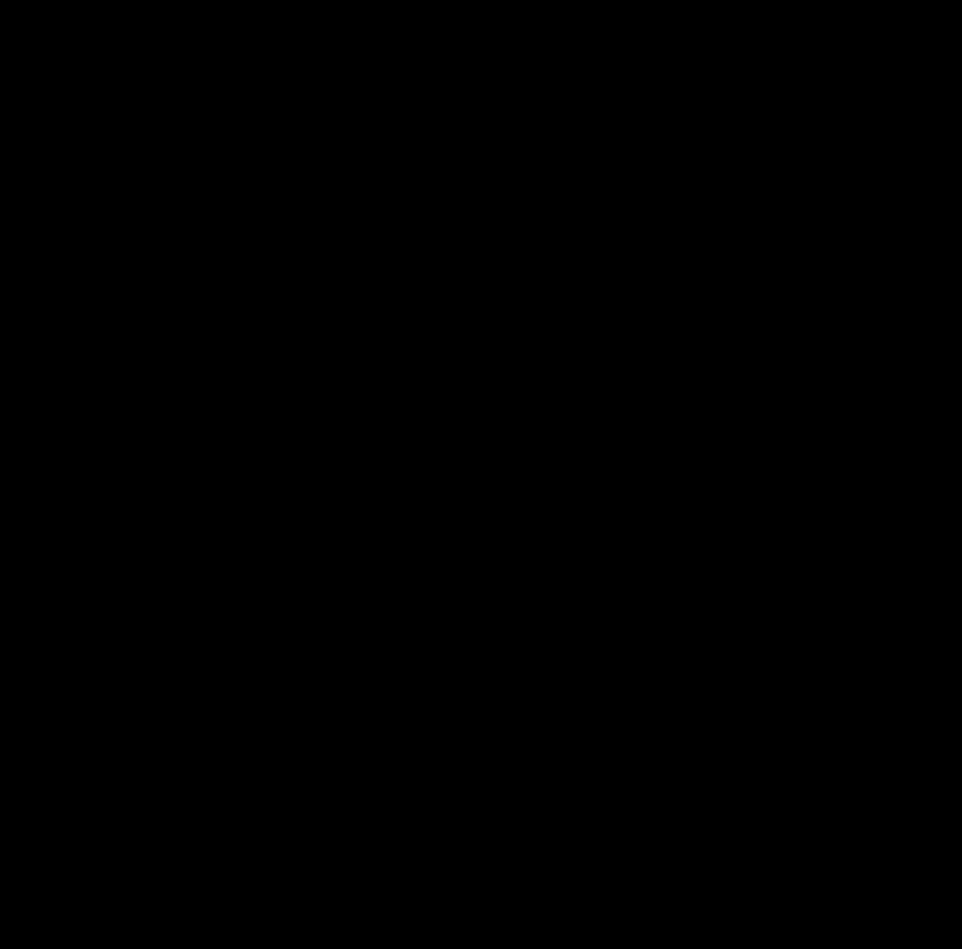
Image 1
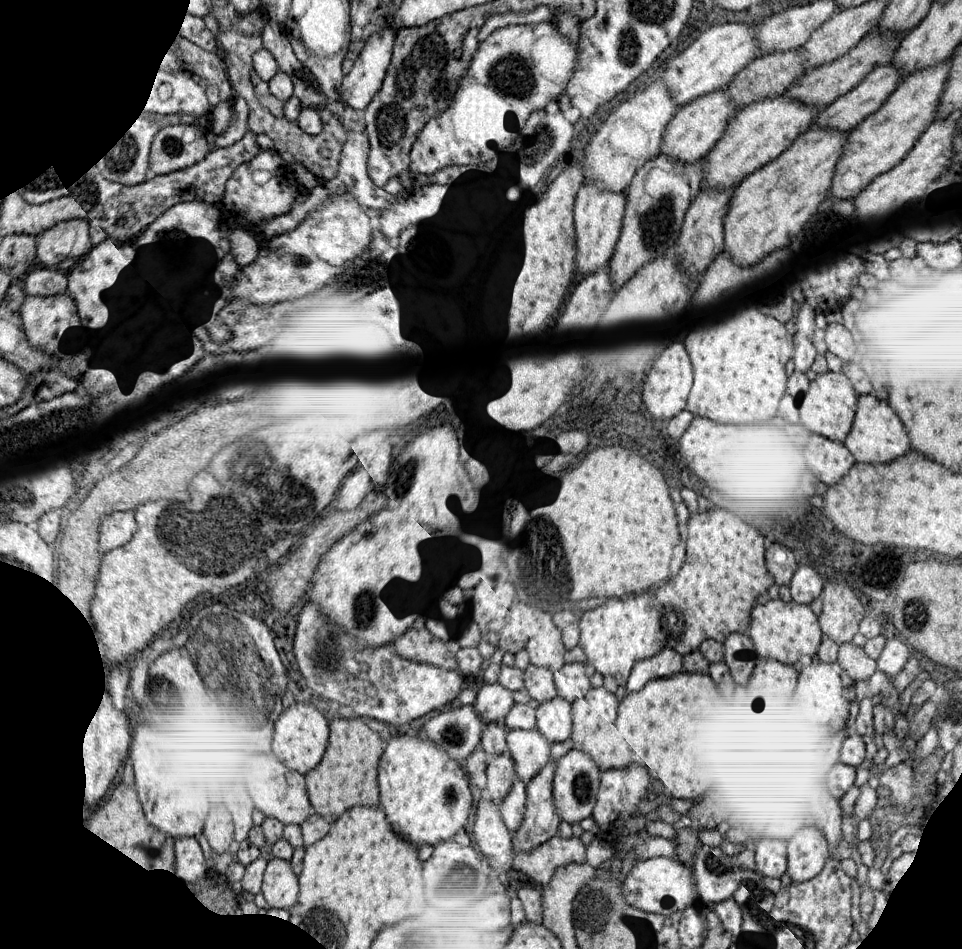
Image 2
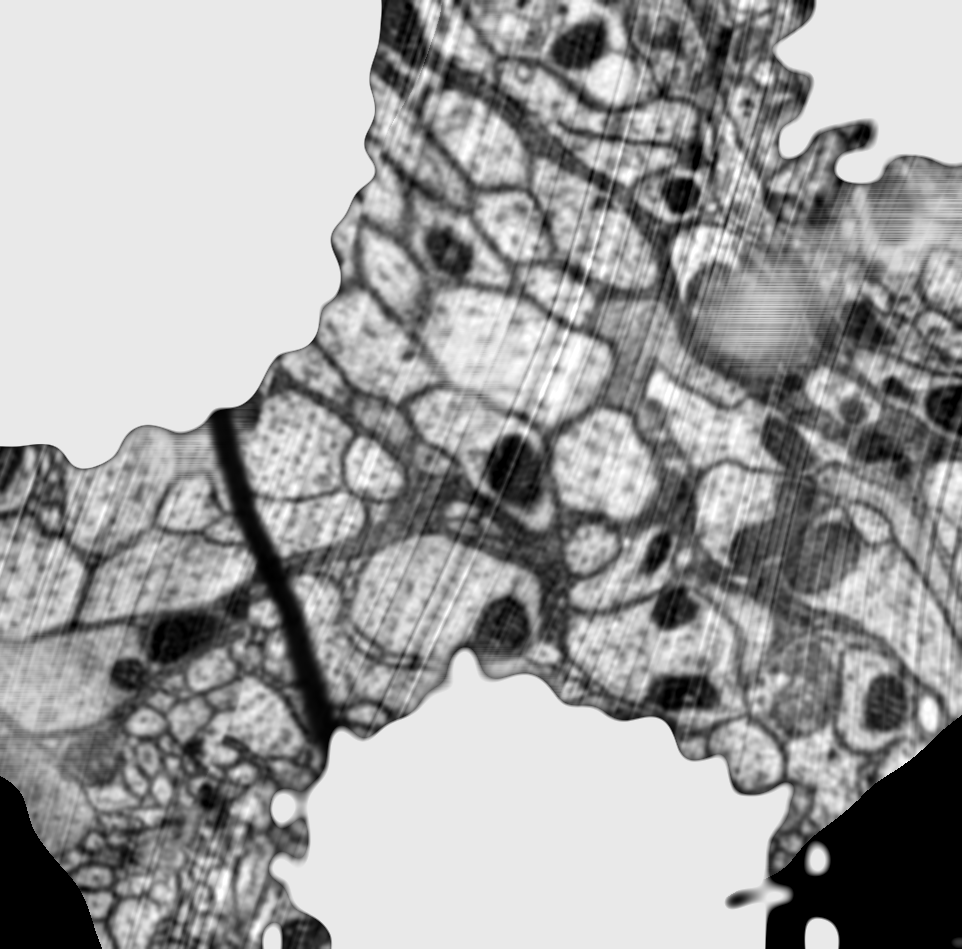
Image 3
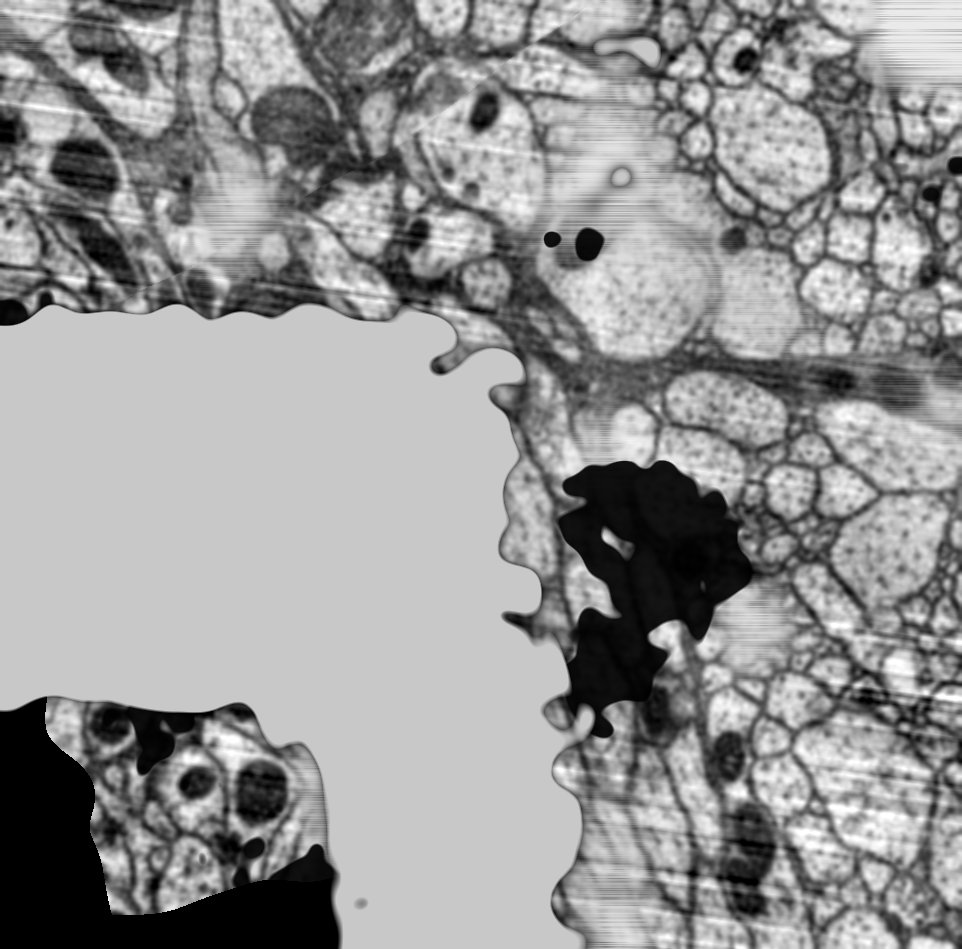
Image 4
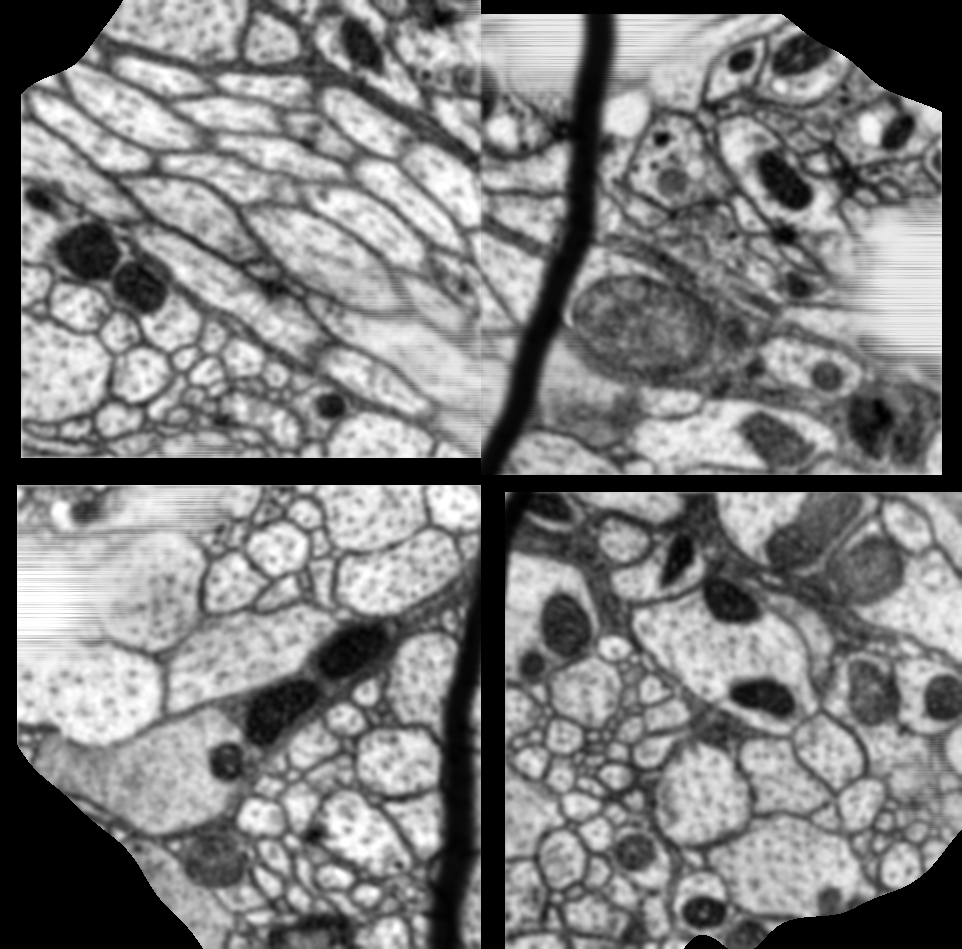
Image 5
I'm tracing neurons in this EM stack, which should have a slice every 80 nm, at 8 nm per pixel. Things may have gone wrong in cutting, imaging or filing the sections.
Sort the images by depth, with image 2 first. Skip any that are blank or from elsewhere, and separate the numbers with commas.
2, 4, 3, 5

